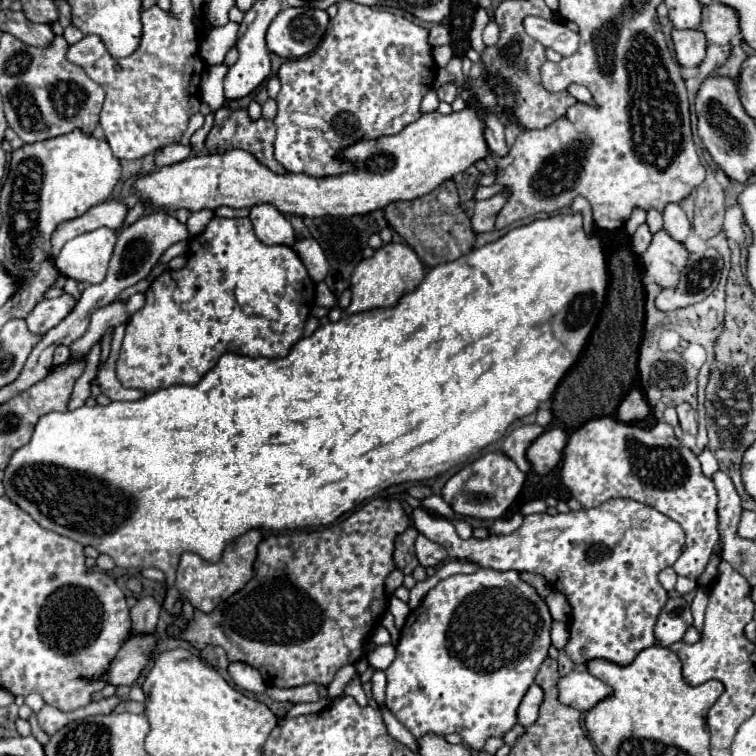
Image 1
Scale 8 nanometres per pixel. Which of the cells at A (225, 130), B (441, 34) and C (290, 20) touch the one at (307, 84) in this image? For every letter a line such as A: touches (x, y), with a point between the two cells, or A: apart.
A: touches (281, 164)
B: touches (427, 39)
C: touches (316, 48)

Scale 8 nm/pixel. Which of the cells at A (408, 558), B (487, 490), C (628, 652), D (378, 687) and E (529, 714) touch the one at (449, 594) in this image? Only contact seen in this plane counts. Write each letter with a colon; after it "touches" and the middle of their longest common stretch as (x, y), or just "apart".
A: apart
B: apart
C: touches (500, 571)
D: touches (385, 686)
E: touches (521, 701)

